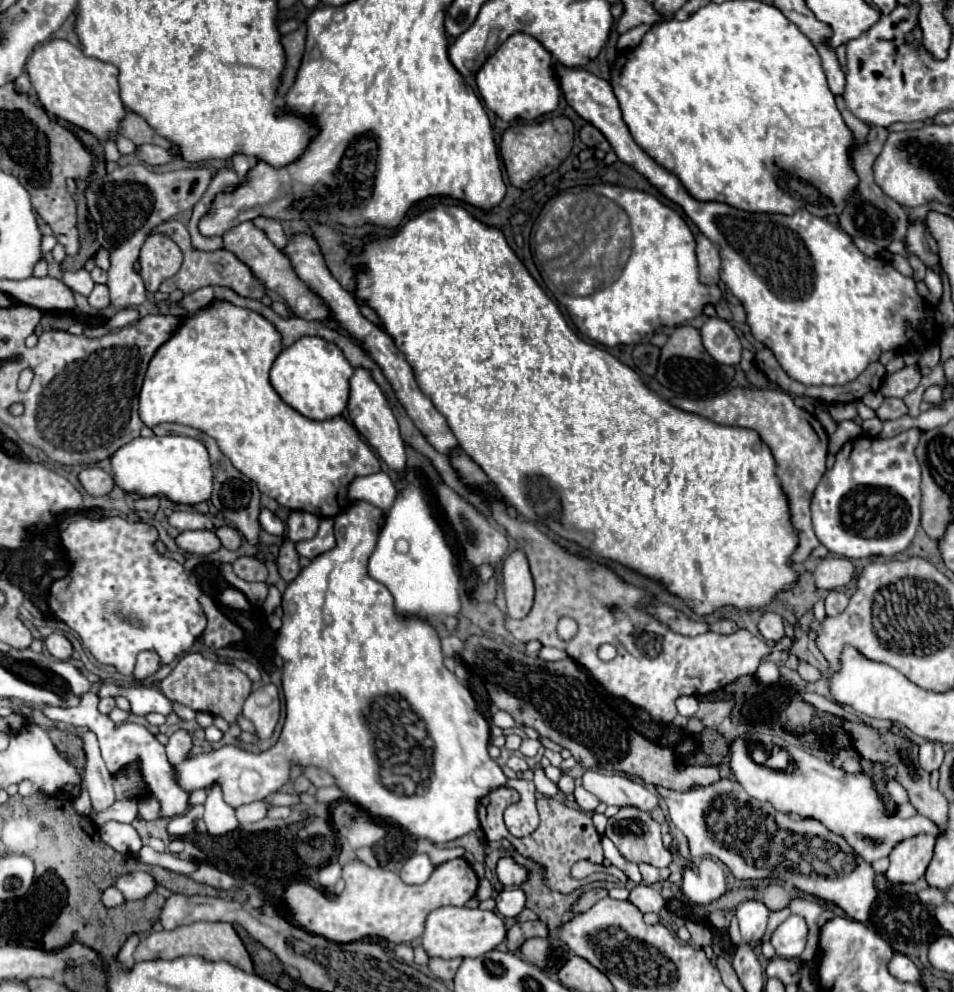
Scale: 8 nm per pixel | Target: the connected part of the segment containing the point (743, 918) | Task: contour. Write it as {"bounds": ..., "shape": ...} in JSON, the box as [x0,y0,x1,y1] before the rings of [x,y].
{"bounds":[734,901,770,943],"shape":[[[744,901],[736,907],[734,913],[738,917],[742,939],[746,943],[760,941],[764,937],[766,927],[768,927],[770,909],[762,901]]]}

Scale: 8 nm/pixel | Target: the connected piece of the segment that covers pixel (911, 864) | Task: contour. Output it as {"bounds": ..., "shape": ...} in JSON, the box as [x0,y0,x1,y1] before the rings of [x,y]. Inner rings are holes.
{"bounds":[886,837,934,883],"shape":[[[910,837],[910,841],[902,841],[890,853],[890,867],[886,871],[888,881],[892,883],[916,883],[924,877],[928,863],[934,855],[934,837]]]}

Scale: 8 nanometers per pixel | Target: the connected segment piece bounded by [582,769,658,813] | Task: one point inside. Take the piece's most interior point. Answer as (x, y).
(611, 789)

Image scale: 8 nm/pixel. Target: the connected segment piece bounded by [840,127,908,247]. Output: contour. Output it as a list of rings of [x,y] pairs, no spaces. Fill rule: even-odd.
[[[870,127],[868,145],[856,145],[856,149],[854,149],[854,169],[860,177],[860,185],[858,185],[858,191],[856,191],[858,195],[852,195],[848,199],[848,205],[840,215],[840,225],[850,237],[862,237],[862,239],[868,239],[876,245],[880,245],[880,241],[902,241],[904,247],[906,247],[908,213],[902,205],[898,205],[894,199],[884,195],[884,191],[876,185],[874,173],[872,173],[872,165],[874,165],[878,153],[882,151],[882,147],[888,139],[888,133],[890,131],[886,127]]]

